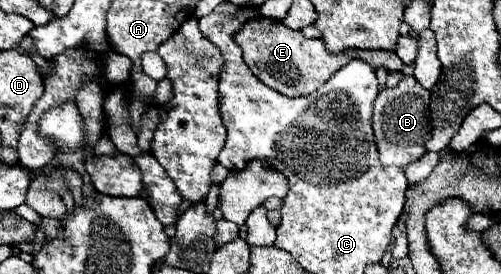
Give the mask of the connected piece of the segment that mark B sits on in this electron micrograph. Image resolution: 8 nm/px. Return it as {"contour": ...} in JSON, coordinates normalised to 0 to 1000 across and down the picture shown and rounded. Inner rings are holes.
{"contour":[[[808,274],[784,325],[772,318],[760,325],[745,391],[745,456],[749,456],[749,522],[764,602],[792,602],[808,617],[812,602],[836,588],[852,558],[844,522],[852,522],[864,493],[856,369],[860,332],[848,325],[824,274]]]}

